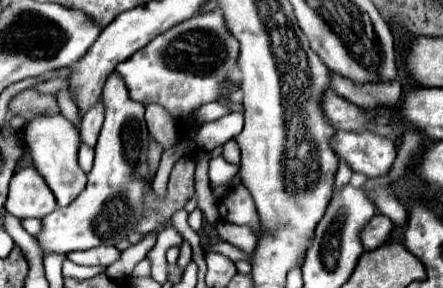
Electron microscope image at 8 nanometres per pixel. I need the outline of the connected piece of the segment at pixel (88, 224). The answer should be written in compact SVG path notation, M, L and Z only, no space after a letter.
M118 72L106 78L102 90L104 126L96 144L94 168L88 174L84 192L66 208L56 208L42 218L42 230L36 236L42 252L68 254L74 250L90 250L102 244L114 246L136 226L142 216L142 200L148 190L148 128L144 122L144 106L134 102Z

